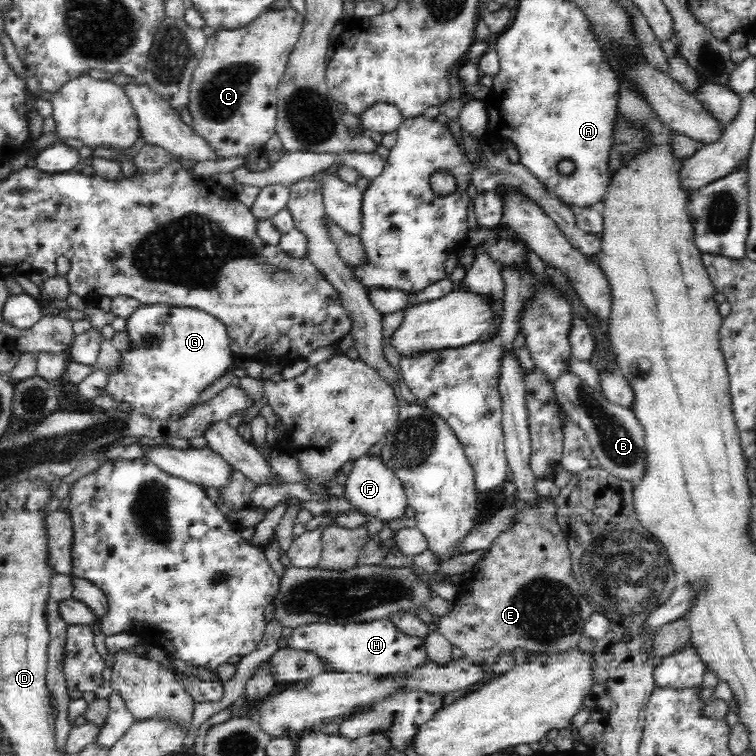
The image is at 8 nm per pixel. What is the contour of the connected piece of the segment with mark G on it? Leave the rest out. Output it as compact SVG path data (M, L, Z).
M166 304L142 305L127 319L126 329L131 345L126 353L120 353L118 365L108 374L105 393L147 419L182 420L194 408L198 394L232 368L228 332L220 320L206 312Z

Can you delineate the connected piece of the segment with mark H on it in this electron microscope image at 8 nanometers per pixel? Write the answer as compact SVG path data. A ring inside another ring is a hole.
M389 618L362 620L352 624L304 624L293 628L287 646L314 653L334 672L376 675L386 679L390 675L406 675L416 671L427 661L424 640L402 634Z

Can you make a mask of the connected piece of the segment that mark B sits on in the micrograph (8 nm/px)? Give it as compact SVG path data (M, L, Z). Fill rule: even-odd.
M570 371L562 372L557 378L553 389L555 390L557 402L560 402L560 407L564 410L566 418L569 418L569 421L576 422L584 431L586 439L588 439L592 447L593 456L599 460L598 466L607 470L611 475L618 477L618 479L633 481L633 484L636 484L645 471L646 453L644 430L642 430L642 425L638 423L634 412L631 409L613 404L602 393L598 393L586 381Z

